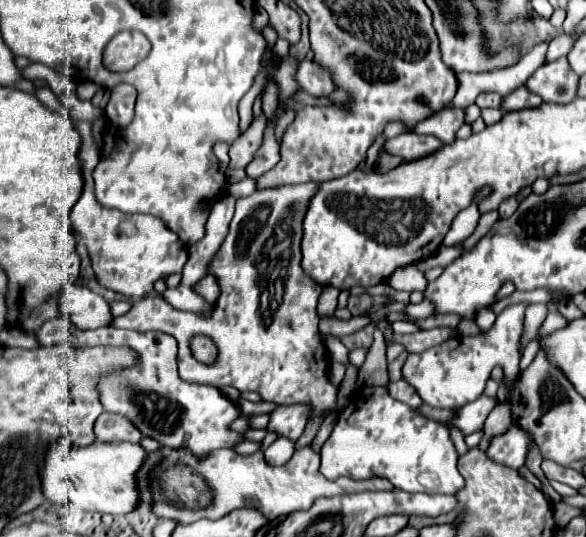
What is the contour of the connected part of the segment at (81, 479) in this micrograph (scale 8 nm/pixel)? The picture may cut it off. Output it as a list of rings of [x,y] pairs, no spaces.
[[[61,440],[49,448],[41,470],[43,494],[57,504],[75,504],[87,512],[101,512],[123,516],[137,508],[139,488],[137,472],[147,460],[147,452],[139,444],[131,442],[93,442],[85,448],[73,448],[67,440]]]

